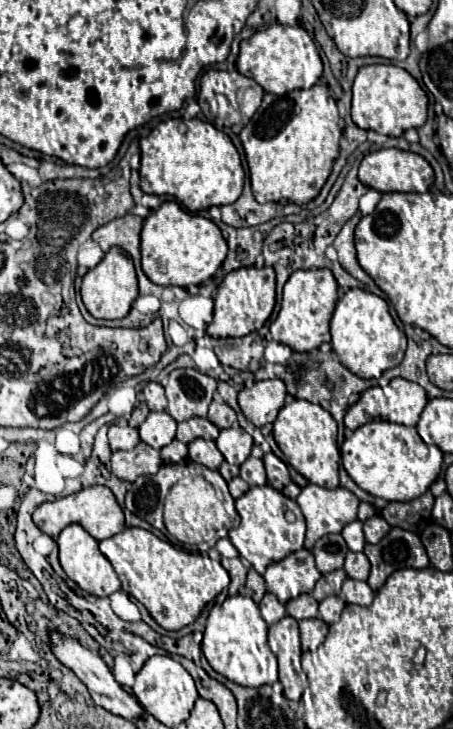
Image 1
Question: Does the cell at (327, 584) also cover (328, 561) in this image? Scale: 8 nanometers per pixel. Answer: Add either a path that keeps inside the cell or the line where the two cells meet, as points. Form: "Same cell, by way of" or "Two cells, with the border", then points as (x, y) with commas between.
Two cells, with the border (322, 575), (327, 575), (328, 573), (334, 572), (336, 569), (343, 568)

